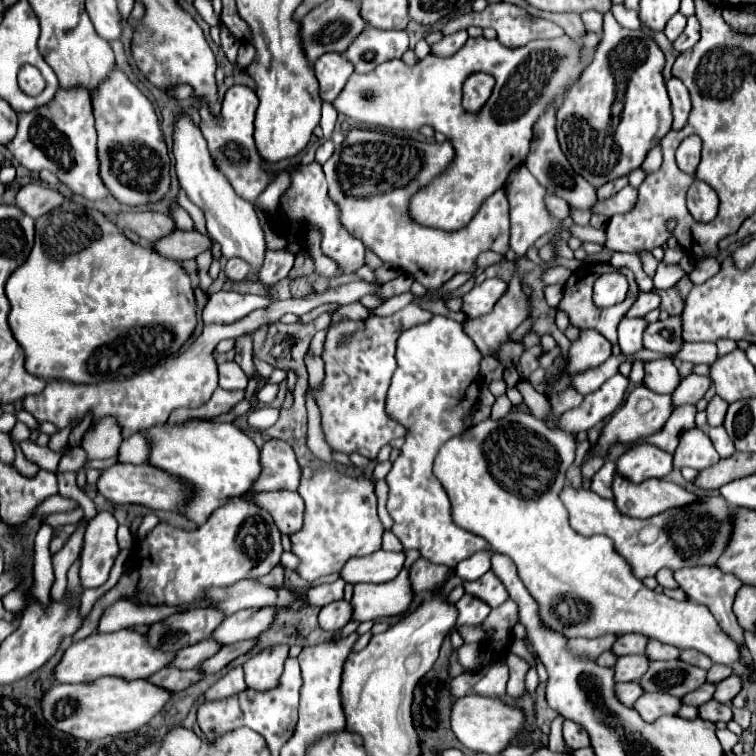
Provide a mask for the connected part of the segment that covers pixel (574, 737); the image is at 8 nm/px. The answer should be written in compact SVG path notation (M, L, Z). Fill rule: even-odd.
M564 721L564 739L566 739L566 745L574 751L582 749L582 747L590 747L588 731L584 731L584 727L580 727L578 723L572 723L572 721Z

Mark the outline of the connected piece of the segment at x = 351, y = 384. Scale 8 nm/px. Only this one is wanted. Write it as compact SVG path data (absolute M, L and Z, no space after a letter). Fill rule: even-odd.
M410 303L390 317L372 315L366 321L344 319L328 327L322 351L326 377L320 387L310 387L310 393L322 413L322 431L332 451L346 455L358 453L362 457L376 459L378 451L394 437L404 437L404 429L398 423L392 423L384 413L384 399L396 365L396 339L400 331L404 331L402 321L412 321L412 325L416 325L428 321L430 317L430 311ZM344 335L348 335L346 343L342 341Z

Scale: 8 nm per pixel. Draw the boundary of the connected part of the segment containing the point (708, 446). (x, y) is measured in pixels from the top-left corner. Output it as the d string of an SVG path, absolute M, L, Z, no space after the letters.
M694 427L692 431L684 431L684 435L680 437L680 445L674 451L676 469L692 467L702 471L718 461L720 461L720 455L716 453L710 437L704 431L700 431L698 427Z

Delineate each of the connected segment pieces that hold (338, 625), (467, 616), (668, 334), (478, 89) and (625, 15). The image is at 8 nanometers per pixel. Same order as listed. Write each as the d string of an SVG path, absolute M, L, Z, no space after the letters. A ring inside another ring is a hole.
M344 599L334 601L334 603L326 605L326 607L322 607L322 611L318 615L320 627L324 631L336 633L336 631L340 631L352 619L352 611L354 609L352 609L352 605L348 601L344 601Z
M464 595L456 603L456 609L458 609L456 627L464 627L464 625L476 625L476 627L480 627L486 621L488 613L490 613L490 607L484 601L480 601L480 599L472 597L472 595Z
M668 317L666 321L650 323L644 331L644 347L656 353L674 355L682 345L680 327L682 327L680 317Z
M476 73L463 84L462 105L468 111L478 111L490 97L494 87L494 79L488 73ZM484 99L484 101L482 101ZM482 101L482 103L480 103Z
M614 5L612 7L612 13L614 13L616 21L622 27L626 27L626 29L640 29L640 19L638 19L638 13L636 11L628 11L622 5Z

